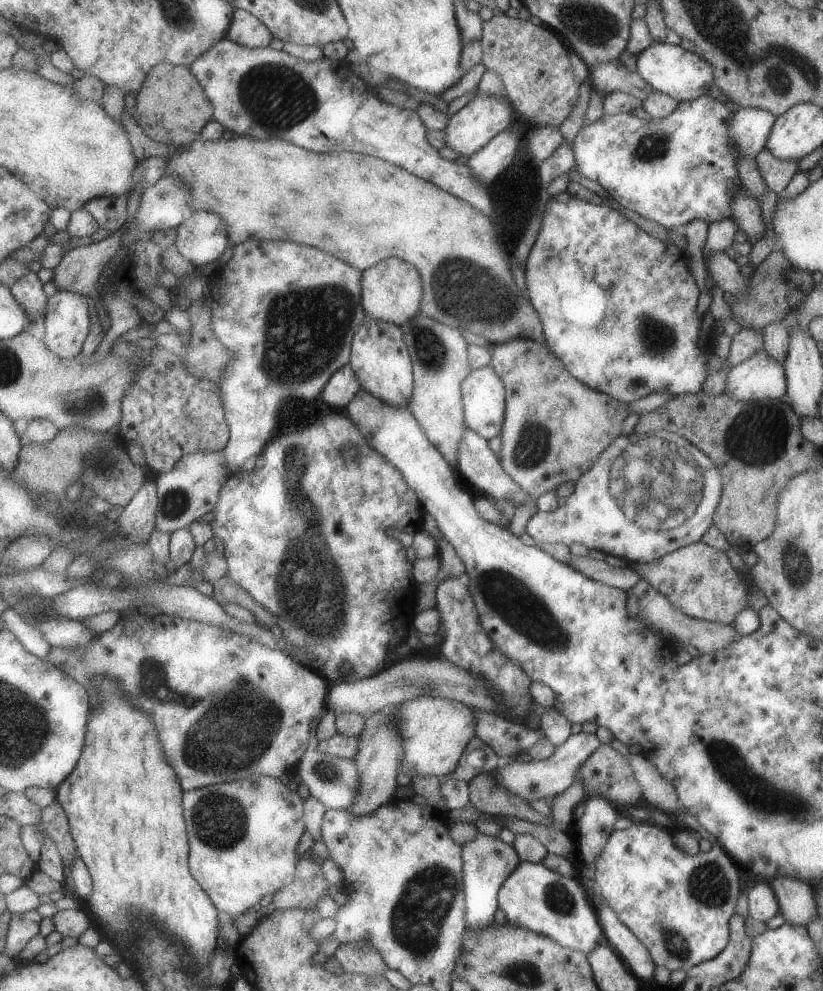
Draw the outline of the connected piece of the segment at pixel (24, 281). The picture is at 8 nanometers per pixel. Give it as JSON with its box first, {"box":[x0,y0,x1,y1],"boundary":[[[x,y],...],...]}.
{"box":[12,271,49,339],"boundary":[[[32,271],[12,286],[20,304],[23,304],[24,308],[36,318],[28,331],[41,339],[44,339],[47,332],[46,308],[48,308],[49,302],[44,284],[45,282],[40,278],[39,272]]]}

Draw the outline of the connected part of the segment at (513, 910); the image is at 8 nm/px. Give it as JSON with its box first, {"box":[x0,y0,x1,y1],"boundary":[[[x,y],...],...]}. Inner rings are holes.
{"box":[500,861,609,954],"boundary":[[[524,861],[500,892],[500,907],[514,926],[548,936],[566,948],[592,954],[600,944],[609,944],[609,941],[606,932],[600,928],[602,922],[598,922],[588,894],[589,890],[580,877],[566,877],[546,864]]]}

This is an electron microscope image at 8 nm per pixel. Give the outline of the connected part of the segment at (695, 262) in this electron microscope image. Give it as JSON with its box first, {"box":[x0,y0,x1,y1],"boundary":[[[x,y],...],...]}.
{"box":[680,220,709,293],"boundary":[[[692,220],[689,224],[680,227],[680,234],[686,236],[688,245],[685,248],[686,253],[689,255],[690,270],[700,290],[700,293],[705,293],[706,278],[708,271],[704,261],[703,247],[706,245],[708,236],[709,224],[702,220]]]}

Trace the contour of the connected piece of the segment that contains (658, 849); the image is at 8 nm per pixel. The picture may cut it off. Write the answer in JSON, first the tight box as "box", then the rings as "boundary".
{"box":[593,821,742,972],"boundary":[[[635,821],[630,828],[626,828],[626,830],[616,830],[610,834],[610,838],[608,838],[608,842],[606,842],[606,847],[600,852],[600,856],[598,856],[596,862],[594,862],[593,875],[596,892],[606,900],[606,904],[612,908],[613,912],[616,912],[618,920],[640,940],[643,946],[646,946],[646,950],[650,952],[655,966],[663,966],[671,972],[679,969],[687,972],[690,968],[702,964],[702,962],[716,958],[728,945],[730,935],[729,921],[734,914],[735,906],[738,904],[738,898],[741,896],[742,886],[740,886],[740,872],[738,872],[738,868],[736,868],[736,863],[716,842],[714,843],[714,848],[709,852],[700,852],[696,854],[696,856],[688,856],[688,854],[684,854],[676,845],[673,836],[670,836],[667,828],[655,825],[651,821]]]}

